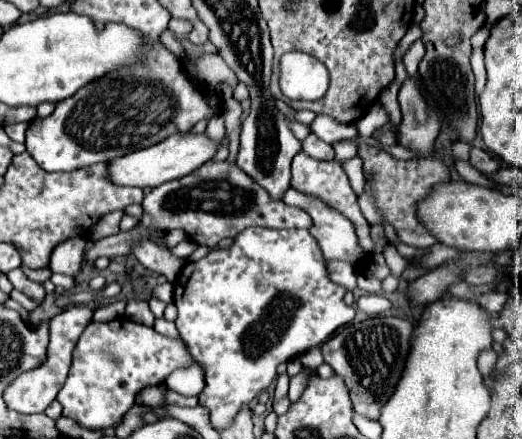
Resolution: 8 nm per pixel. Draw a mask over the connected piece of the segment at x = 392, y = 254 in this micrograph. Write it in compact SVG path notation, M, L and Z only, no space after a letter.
M386 244L385 247L387 248L384 249L383 254L391 270L391 275L395 277L400 277L406 266L409 265L409 261L404 257L400 256L397 249L395 248L396 246Z

